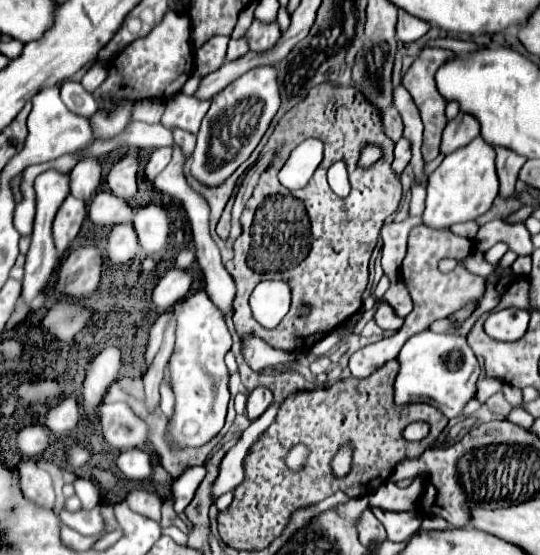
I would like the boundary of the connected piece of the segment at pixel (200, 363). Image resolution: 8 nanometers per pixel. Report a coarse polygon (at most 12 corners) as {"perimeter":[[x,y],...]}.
{"perimeter":[[206,291],[176,307],[172,447],[224,427],[230,331]]}

